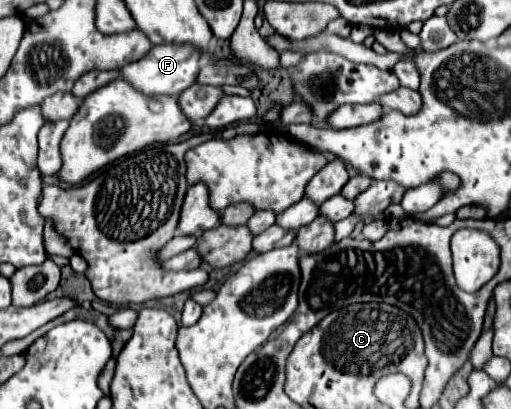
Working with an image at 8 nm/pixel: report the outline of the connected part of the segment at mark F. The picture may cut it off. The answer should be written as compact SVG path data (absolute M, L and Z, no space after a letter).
M153 45L151 51L127 67L119 69L119 77L127 79L143 95L179 95L195 83L199 73L201 51L191 45Z

